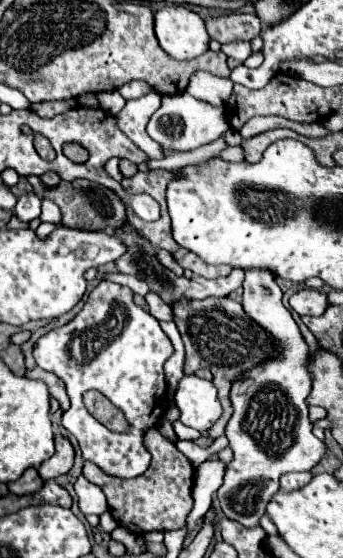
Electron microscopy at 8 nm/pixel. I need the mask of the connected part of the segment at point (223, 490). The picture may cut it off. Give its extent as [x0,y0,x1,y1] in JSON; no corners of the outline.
[216,268,326,526]

